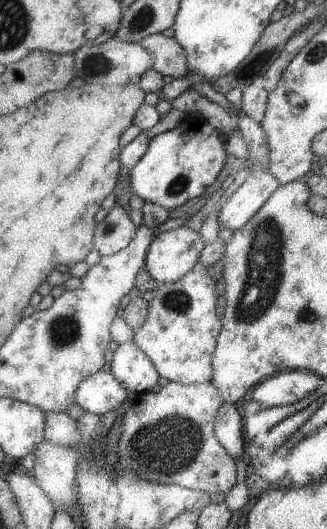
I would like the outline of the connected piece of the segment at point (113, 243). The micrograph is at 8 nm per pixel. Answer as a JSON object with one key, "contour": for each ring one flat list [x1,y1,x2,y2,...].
{"contour":[[115,204,100,223,94,225,92,248,100,256,117,253,128,246,134,239,137,226,132,223,129,213]]}

